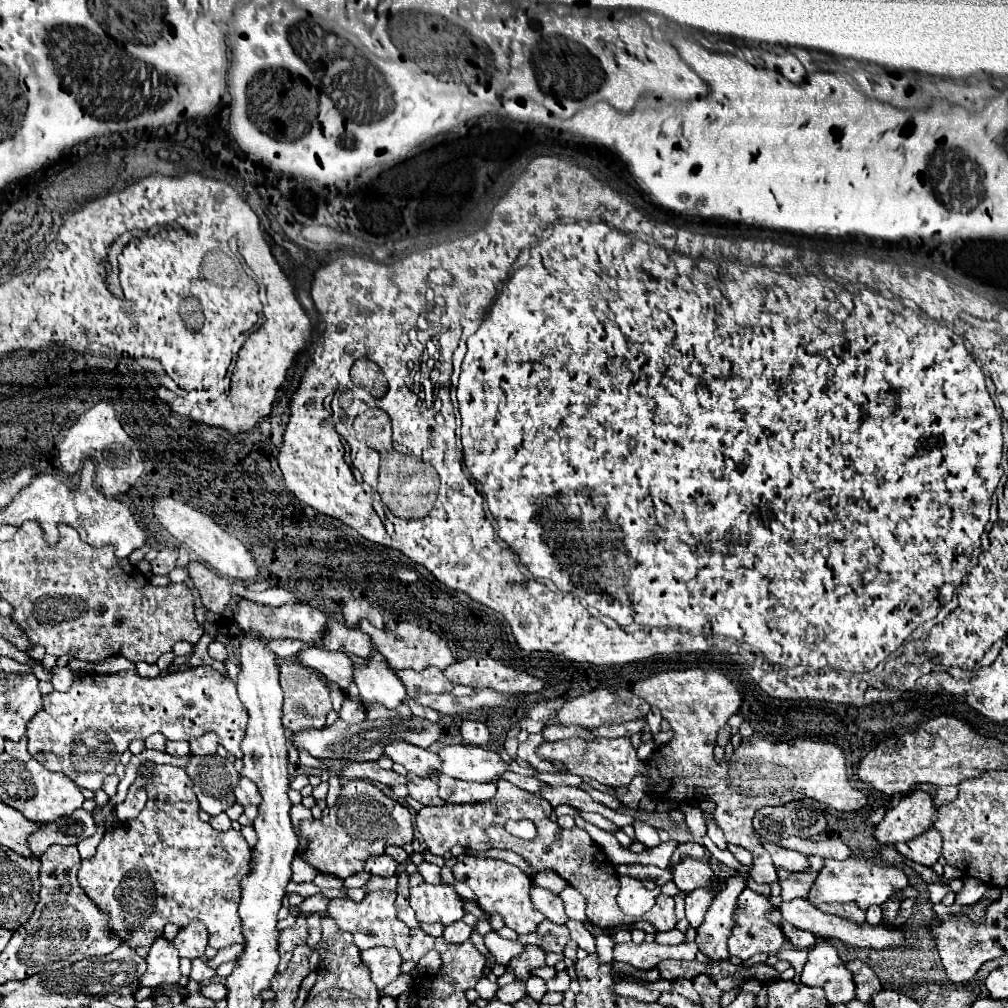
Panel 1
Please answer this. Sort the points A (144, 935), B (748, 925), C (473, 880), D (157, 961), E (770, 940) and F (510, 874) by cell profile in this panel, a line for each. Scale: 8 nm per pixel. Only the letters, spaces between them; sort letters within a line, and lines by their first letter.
A
B E
C F
D

